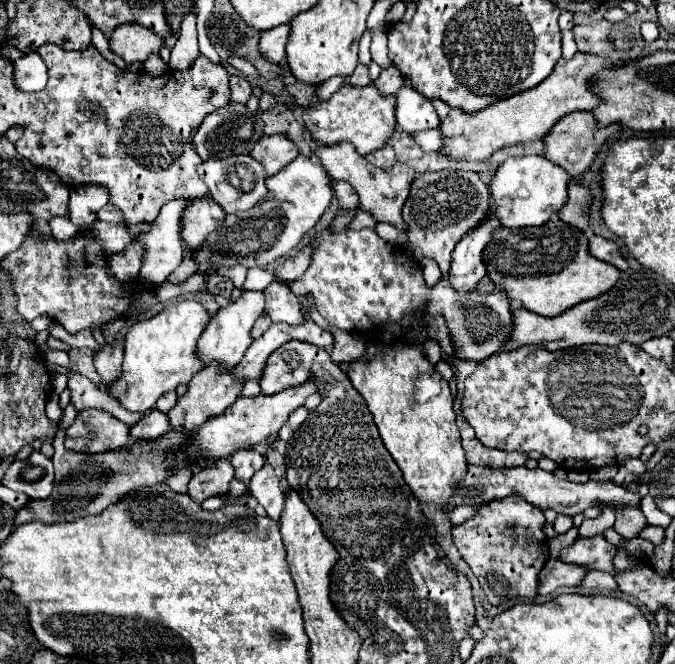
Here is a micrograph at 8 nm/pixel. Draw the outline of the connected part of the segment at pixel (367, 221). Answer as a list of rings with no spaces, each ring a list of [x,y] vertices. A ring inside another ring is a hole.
[[[357,210],[355,218],[351,220],[351,224],[347,228],[351,228],[351,230],[363,230],[363,228],[373,228],[373,224],[375,224],[375,220],[367,212]]]

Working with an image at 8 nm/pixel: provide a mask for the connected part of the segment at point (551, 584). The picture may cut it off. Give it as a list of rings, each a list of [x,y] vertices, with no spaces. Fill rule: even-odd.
[[[549,558],[545,568],[539,572],[539,594],[553,594],[561,586],[577,586],[587,570],[577,564],[561,562],[559,558]]]

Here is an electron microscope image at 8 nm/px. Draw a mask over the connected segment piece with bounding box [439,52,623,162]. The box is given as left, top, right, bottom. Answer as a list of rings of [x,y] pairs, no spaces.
[[[577,52],[571,60],[561,58],[557,62],[557,68],[553,68],[551,76],[545,78],[541,84],[537,84],[537,88],[531,88],[529,92],[519,92],[517,96],[499,100],[497,104],[491,104],[479,112],[463,112],[461,108],[453,108],[447,114],[447,118],[441,120],[439,126],[443,136],[441,152],[451,160],[485,162],[493,152],[505,146],[515,146],[527,140],[539,140],[563,116],[577,110],[589,110],[593,108],[593,104],[597,104],[597,100],[589,96],[589,88],[585,88],[585,76],[589,76],[589,72],[597,72],[601,64],[623,64],[623,62],[613,62],[605,60],[605,56]]]

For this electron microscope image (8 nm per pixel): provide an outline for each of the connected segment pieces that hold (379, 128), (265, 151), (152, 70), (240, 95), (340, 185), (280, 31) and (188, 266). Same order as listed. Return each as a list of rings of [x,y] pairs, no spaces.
[[[344,84],[337,92],[325,102],[317,102],[310,107],[310,114],[306,116],[306,109],[303,112],[303,120],[307,132],[311,138],[319,144],[341,144],[341,142],[351,142],[355,150],[361,156],[367,156],[375,148],[385,146],[385,140],[393,134],[395,130],[395,116],[393,116],[393,96],[381,96],[375,88],[375,84],[365,87],[355,87]]]
[[[263,136],[251,150],[251,156],[263,164],[269,176],[283,170],[289,162],[295,160],[297,148],[285,136]]]
[[[151,54],[151,56],[149,56],[145,62],[143,62],[143,66],[145,66],[145,70],[147,70],[149,74],[153,74],[153,76],[161,76],[161,74],[169,72],[167,62],[163,62],[159,54],[155,54],[155,56]]]
[[[237,74],[229,76],[229,90],[231,90],[231,100],[241,102],[241,104],[247,104],[249,96],[253,94],[251,84],[243,76],[237,76]]]
[[[343,180],[339,182],[333,182],[333,190],[335,190],[335,196],[339,200],[339,208],[341,210],[357,210],[359,206],[359,200],[357,200],[357,192],[353,192],[353,188],[349,188],[349,184],[345,184]]]
[[[275,26],[271,30],[261,32],[259,52],[269,62],[281,62],[285,58],[285,44],[289,38],[289,26]]]
[[[185,256],[185,260],[183,260],[181,266],[179,266],[179,270],[173,272],[173,276],[169,276],[169,282],[173,282],[173,284],[181,284],[181,282],[185,282],[191,274],[193,274],[193,264],[191,264],[189,256]]]

